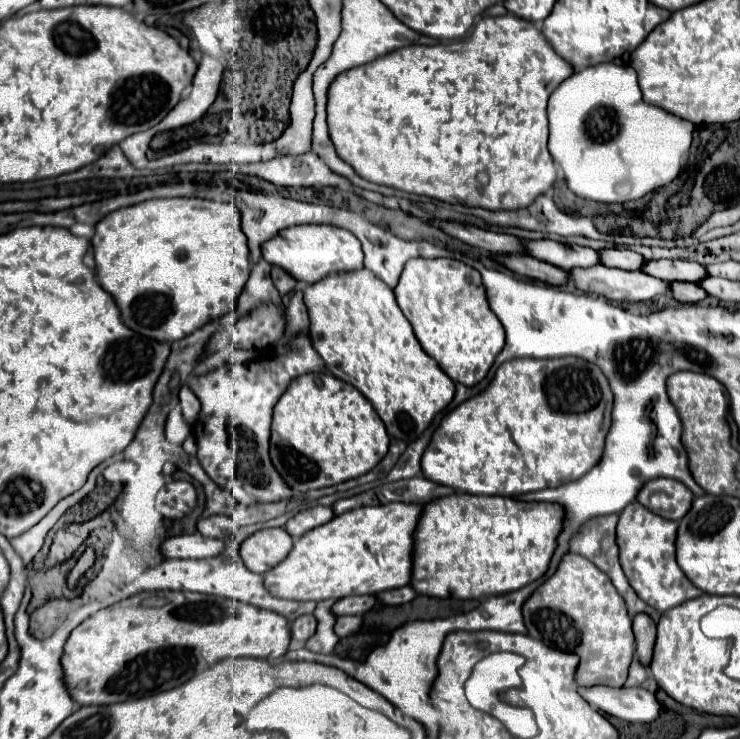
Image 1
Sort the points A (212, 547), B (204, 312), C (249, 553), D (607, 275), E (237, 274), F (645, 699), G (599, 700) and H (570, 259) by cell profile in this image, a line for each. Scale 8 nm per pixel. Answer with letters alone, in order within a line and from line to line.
A
B E
C
D
F G
H

